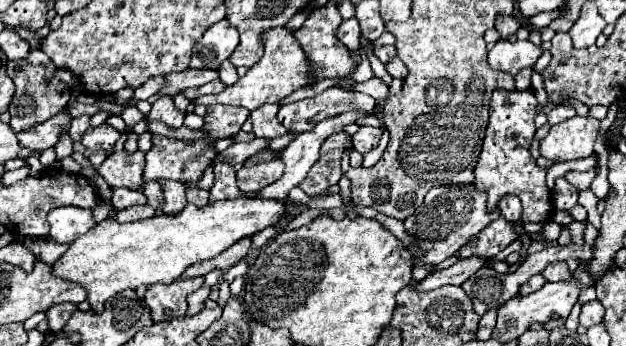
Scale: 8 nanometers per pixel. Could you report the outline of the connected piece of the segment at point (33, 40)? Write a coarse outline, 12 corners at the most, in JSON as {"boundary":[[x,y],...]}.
{"boundary":[[45,25],[36,33],[17,29],[22,39],[28,41],[31,50],[38,49],[41,41],[50,33]]}

